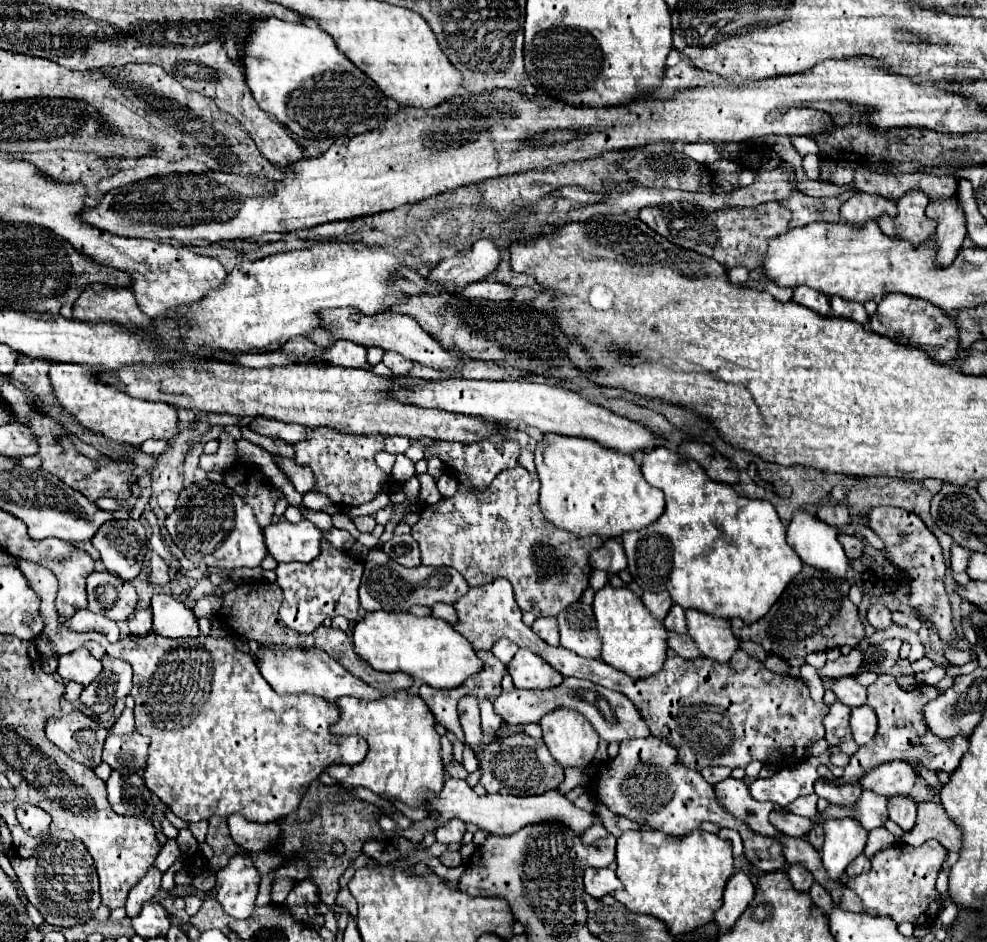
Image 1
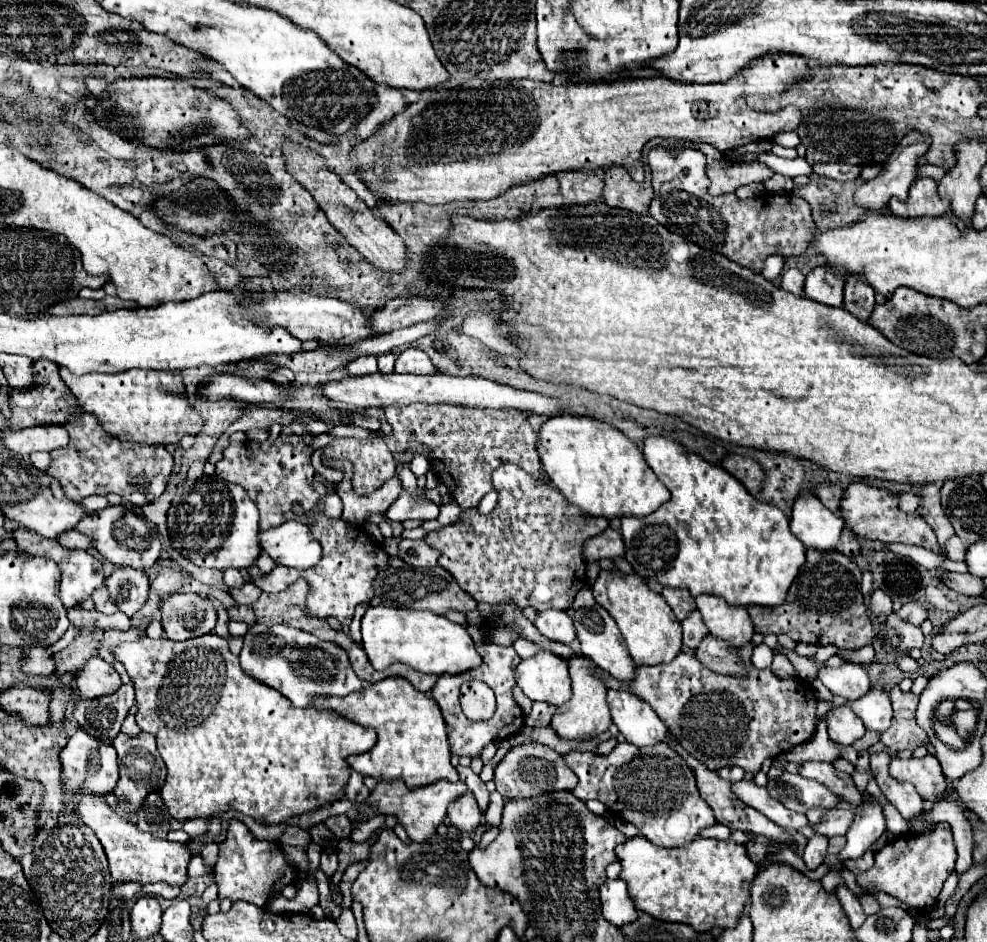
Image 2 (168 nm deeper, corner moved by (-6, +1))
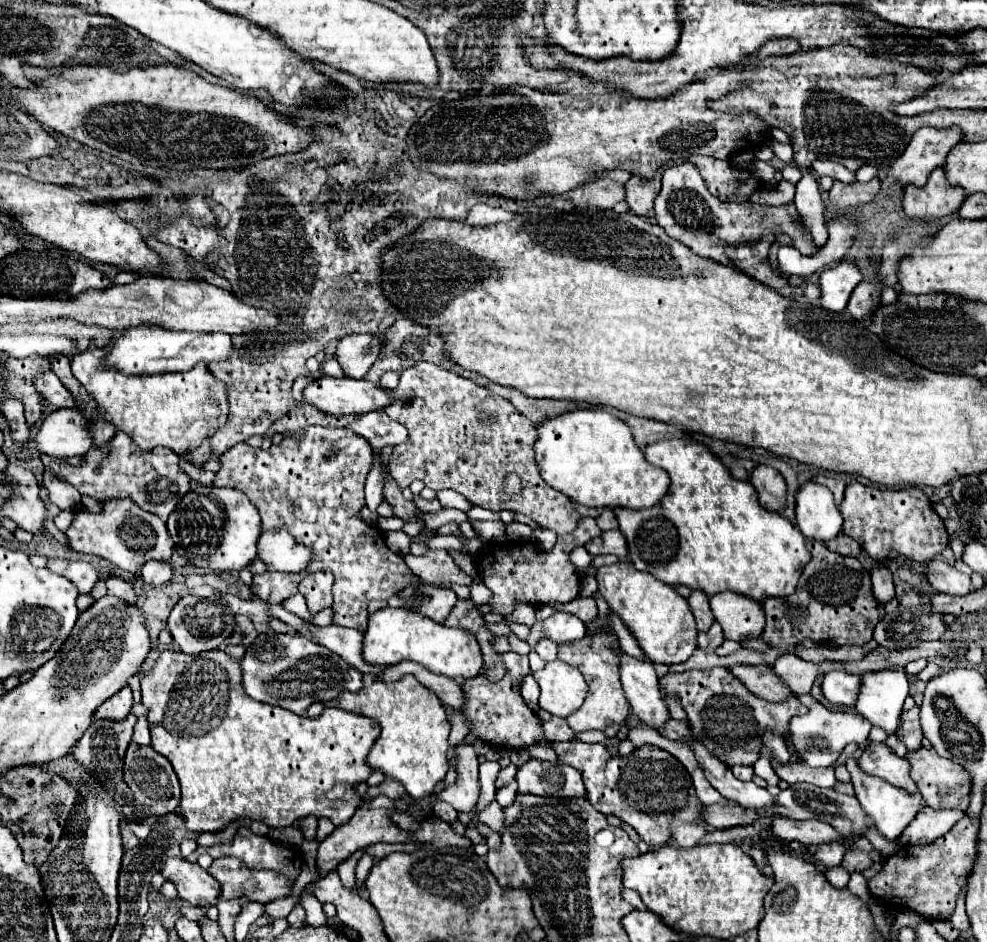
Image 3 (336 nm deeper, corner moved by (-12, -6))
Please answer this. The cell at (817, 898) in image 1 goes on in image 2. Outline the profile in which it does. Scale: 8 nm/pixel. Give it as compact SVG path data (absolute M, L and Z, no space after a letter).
M828 871L828 873L820 879L820 883L822 883L822 887L824 887L828 893L832 893L838 885L842 885L842 875L840 875L838 871Z

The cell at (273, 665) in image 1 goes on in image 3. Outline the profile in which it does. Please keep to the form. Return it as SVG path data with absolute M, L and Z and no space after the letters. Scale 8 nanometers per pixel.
M298 632L258 634L246 648L242 658L242 674L242 686L250 698L286 708L300 716L304 716L308 706L314 702L330 702L342 692L360 692L364 686L360 670L346 664L326 646L316 644Z

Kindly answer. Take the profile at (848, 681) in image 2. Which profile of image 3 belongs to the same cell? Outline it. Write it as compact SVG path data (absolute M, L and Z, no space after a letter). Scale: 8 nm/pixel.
M828 672L822 682L822 694L832 704L840 704L846 708L852 708L856 704L860 688L862 688L860 676L848 672Z

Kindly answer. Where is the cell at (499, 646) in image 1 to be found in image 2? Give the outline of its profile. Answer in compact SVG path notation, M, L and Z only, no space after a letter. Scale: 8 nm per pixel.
M518 637L512 647L516 649L516 653L518 653L522 659L534 657L538 651L542 651L542 649L538 649L538 645L534 645L534 643L532 643L530 639L526 639L526 637Z

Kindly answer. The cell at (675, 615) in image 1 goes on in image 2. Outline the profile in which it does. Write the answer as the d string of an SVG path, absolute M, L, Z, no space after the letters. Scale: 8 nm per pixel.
M694 611L686 621L682 621L682 631L684 631L684 645L690 649L696 649L700 645L702 637L706 637L710 633L698 611Z

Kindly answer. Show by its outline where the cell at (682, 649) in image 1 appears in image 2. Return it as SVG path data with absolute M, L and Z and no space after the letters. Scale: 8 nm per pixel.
M706 635L700 643L700 647L694 651L700 663L704 663L708 669L720 675L732 675L732 677L746 677L746 665L740 661L738 649L732 645L726 645L726 641Z

